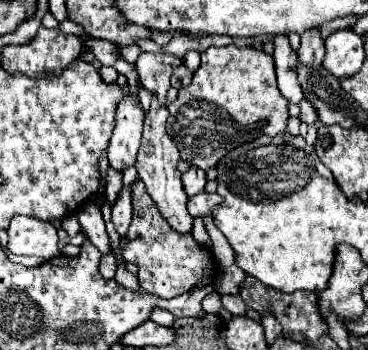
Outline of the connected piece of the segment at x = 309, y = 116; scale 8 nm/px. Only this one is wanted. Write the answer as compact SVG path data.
M303 99L301 103L299 103L299 107L301 107L301 121L305 121L307 125L313 125L313 123L317 123L317 109L307 101L307 99Z

